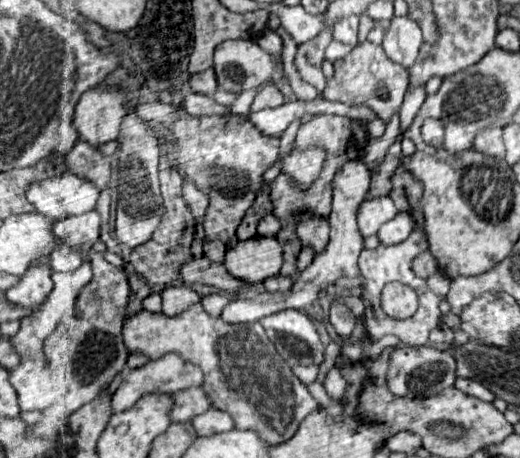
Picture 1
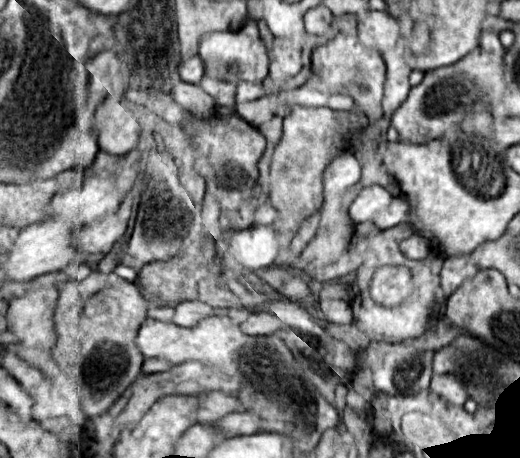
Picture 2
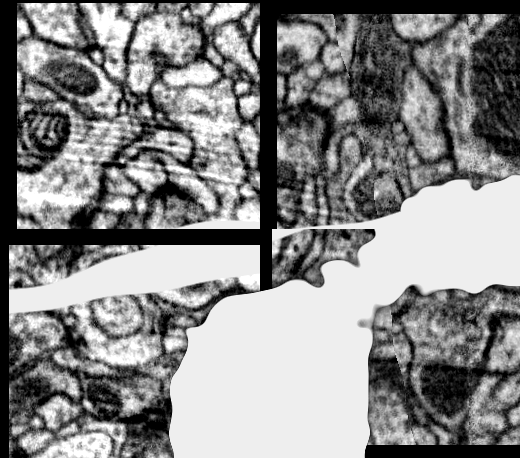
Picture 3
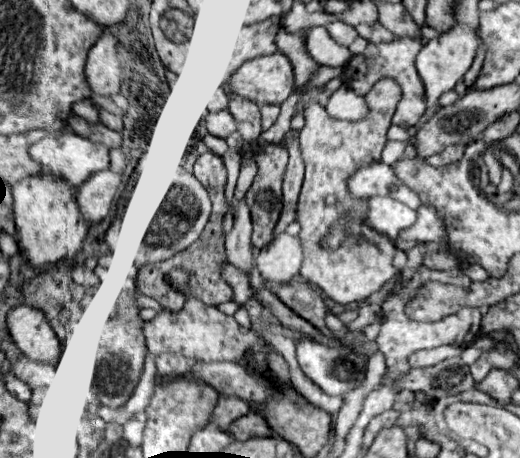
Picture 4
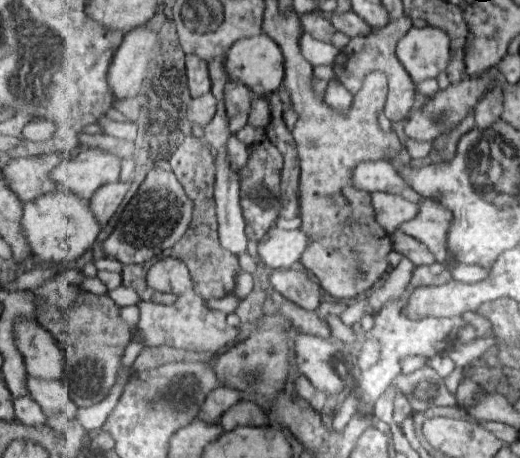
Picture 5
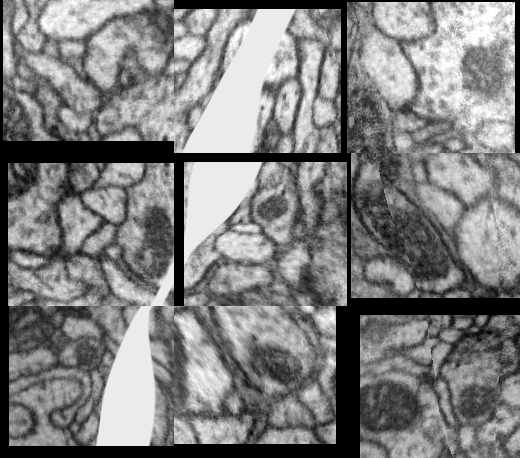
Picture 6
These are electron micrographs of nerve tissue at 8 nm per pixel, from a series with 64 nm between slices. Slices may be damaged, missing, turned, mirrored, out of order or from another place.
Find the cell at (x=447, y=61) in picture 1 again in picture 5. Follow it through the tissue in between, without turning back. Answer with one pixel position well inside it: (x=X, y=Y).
(x=493, y=20)

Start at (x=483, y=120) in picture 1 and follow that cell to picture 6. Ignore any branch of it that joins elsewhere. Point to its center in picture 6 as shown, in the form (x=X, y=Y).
(x=80, y=95)

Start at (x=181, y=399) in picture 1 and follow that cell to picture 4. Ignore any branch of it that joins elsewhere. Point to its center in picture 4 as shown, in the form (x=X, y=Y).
(x=228, y=409)

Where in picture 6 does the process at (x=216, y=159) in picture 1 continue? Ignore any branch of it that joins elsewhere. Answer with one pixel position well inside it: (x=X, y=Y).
(x=274, y=205)

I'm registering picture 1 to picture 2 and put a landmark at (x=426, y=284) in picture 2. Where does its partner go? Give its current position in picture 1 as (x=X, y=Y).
(x=436, y=302)

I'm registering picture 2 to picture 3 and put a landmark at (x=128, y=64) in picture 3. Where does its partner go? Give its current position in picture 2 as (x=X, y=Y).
(x=385, y=84)

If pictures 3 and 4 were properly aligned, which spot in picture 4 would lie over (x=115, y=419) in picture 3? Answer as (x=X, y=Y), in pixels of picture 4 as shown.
(x=436, y=395)

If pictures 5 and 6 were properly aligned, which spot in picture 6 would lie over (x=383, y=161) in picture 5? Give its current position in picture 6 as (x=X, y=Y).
(x=114, y=134)

